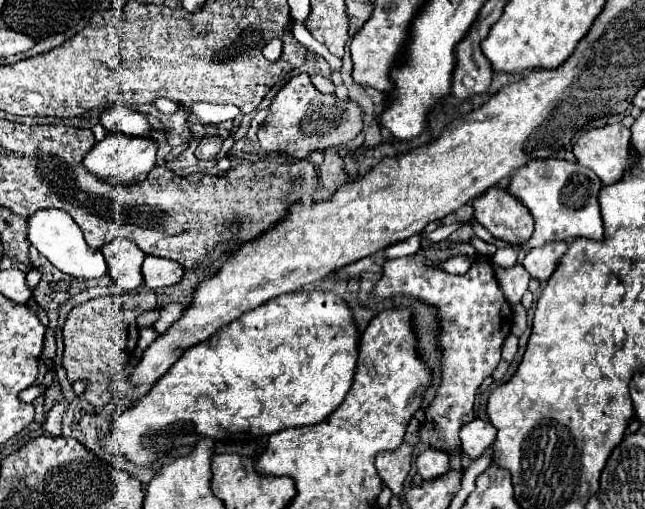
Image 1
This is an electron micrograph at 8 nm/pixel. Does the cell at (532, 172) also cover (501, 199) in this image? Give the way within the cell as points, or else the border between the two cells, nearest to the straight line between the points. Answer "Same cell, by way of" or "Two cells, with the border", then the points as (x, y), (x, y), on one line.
Two cells, with the border (535, 223), (535, 219), (533, 219), (533, 216), (531, 215), (529, 208), (518, 197), (515, 197), (515, 195), (509, 193), (508, 181)

